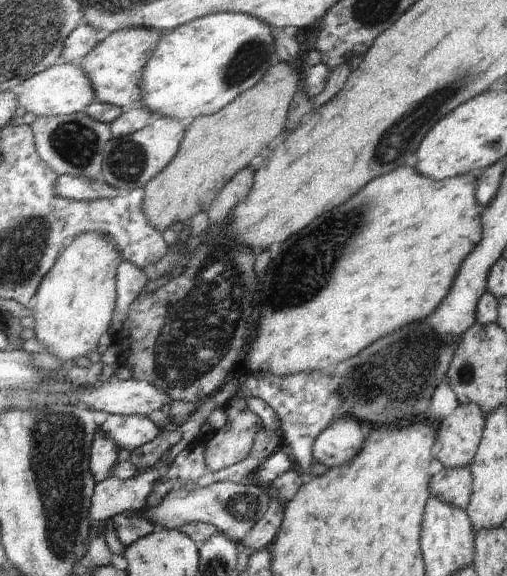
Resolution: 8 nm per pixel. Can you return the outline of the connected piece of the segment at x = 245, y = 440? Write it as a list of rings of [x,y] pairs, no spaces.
[[[235,395],[228,400],[223,406],[227,416],[227,422],[217,431],[214,432],[207,442],[205,463],[212,471],[221,471],[230,468],[232,465],[244,462],[252,452],[256,433],[264,428],[262,419],[250,411],[250,407],[246,405],[246,398]]]

